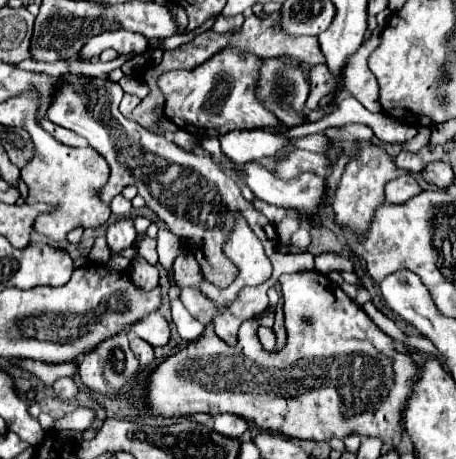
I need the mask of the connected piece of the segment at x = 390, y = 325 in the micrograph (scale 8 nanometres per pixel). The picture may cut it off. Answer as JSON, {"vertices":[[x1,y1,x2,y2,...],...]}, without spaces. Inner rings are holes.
{"vertices":[[367,301,367,303,363,305,363,311,369,315,369,319,373,319,373,323,375,323,383,333,387,333,389,337,393,337,393,339,397,339,397,341,403,341,403,339,405,339,403,331,401,331,393,321,389,321,381,311,377,311,371,301]]}

